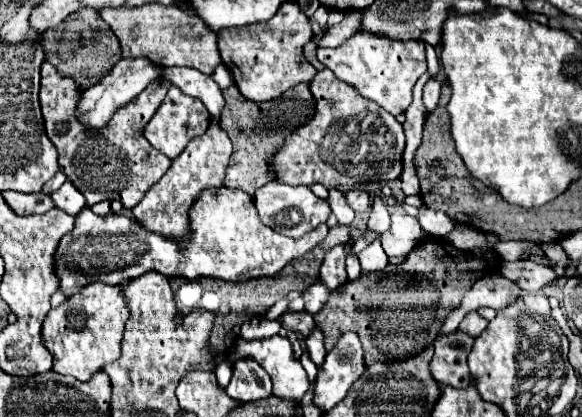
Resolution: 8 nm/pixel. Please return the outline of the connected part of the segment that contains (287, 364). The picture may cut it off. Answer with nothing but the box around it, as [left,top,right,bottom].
[228,335,310,401]

